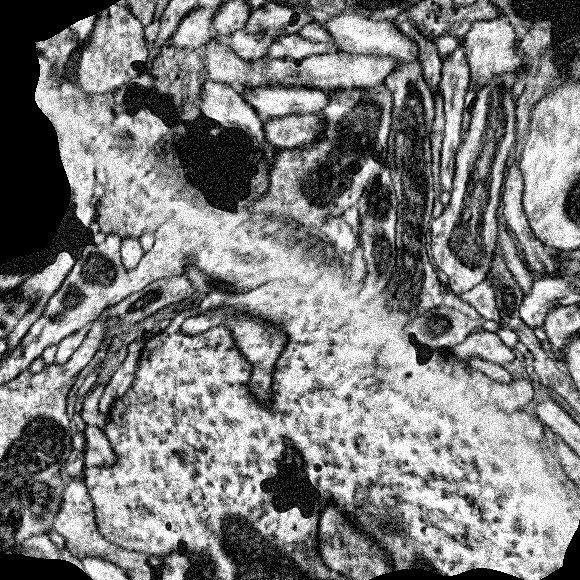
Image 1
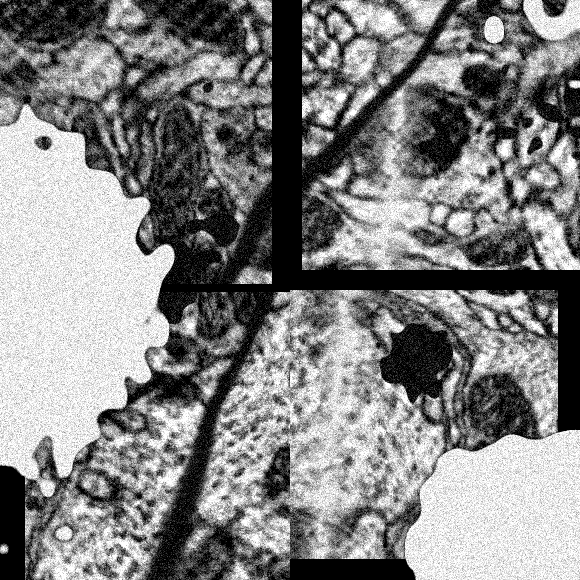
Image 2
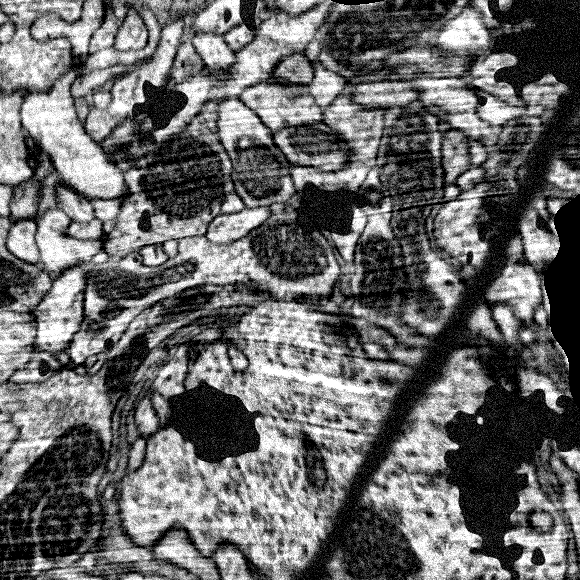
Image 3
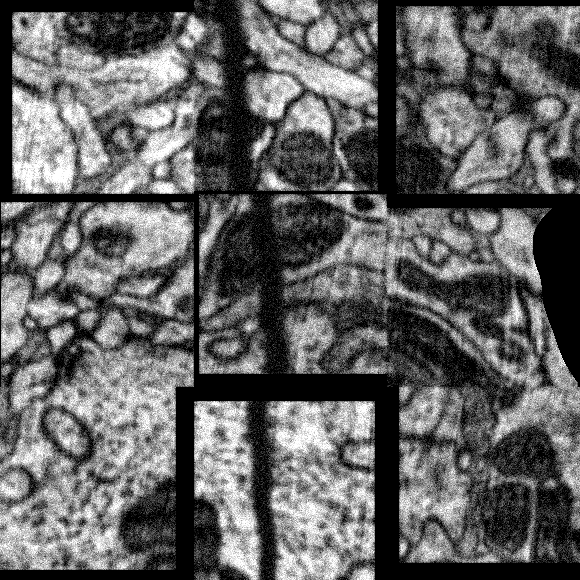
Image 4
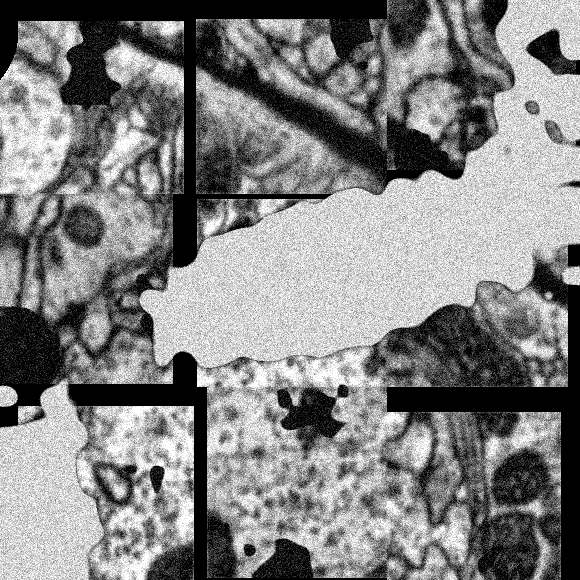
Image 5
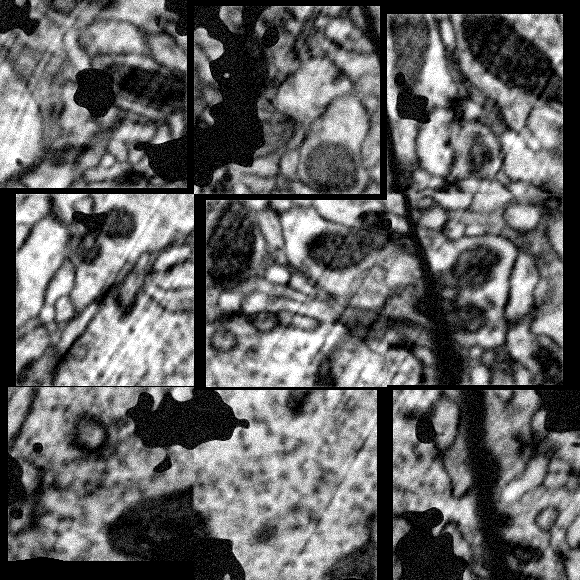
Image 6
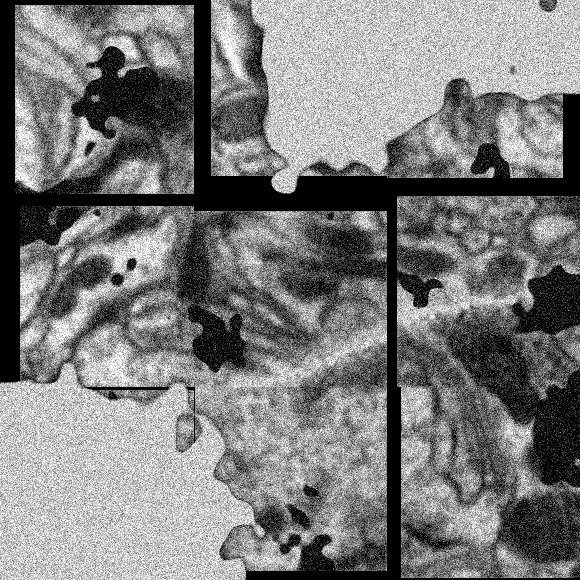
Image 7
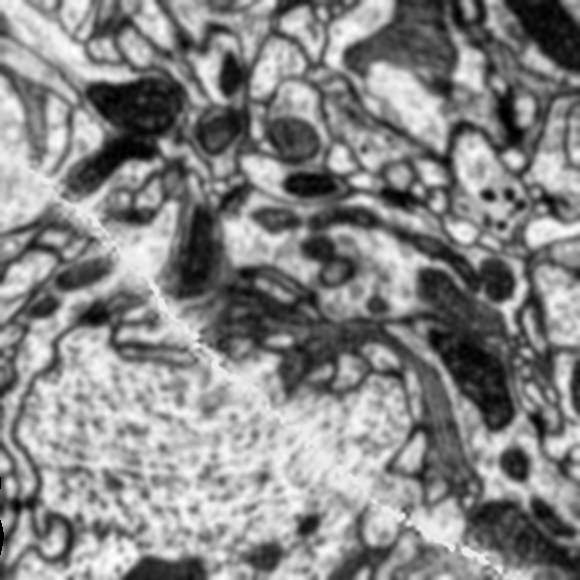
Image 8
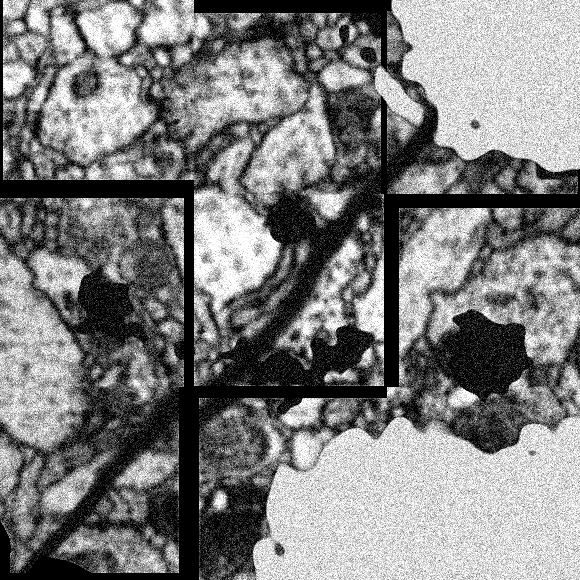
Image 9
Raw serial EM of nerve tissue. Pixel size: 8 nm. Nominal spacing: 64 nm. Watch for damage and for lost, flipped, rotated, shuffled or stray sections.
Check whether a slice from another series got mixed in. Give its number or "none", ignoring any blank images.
9

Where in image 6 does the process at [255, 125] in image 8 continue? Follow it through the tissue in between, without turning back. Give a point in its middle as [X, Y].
[289, 164]

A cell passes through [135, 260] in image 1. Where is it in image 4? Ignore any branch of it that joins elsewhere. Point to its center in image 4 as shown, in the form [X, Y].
[440, 251]

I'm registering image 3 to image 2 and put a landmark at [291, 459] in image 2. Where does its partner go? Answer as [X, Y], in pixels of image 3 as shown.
[280, 484]

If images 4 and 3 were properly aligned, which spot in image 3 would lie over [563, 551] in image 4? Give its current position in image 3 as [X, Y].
[0, 563]

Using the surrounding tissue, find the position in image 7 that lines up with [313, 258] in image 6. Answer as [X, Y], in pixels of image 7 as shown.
[276, 281]

